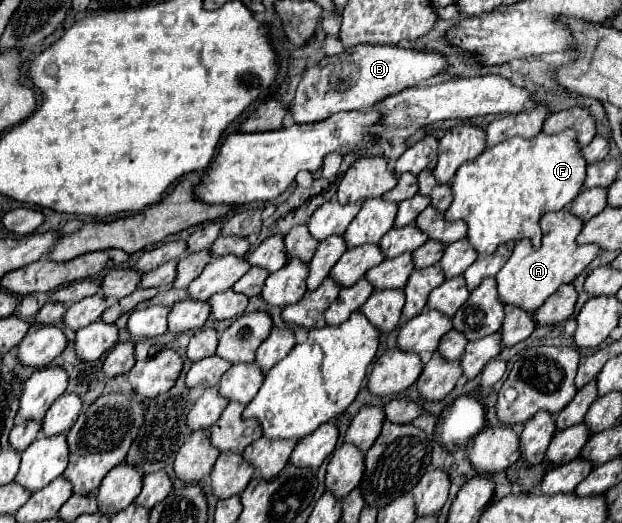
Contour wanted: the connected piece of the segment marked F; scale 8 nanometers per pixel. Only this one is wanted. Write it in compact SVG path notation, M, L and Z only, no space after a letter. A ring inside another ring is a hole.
M563 130L561 134L547 136L547 134L537 134L531 140L523 138L509 138L483 154L479 154L473 162L463 164L453 182L451 182L451 192L453 192L453 202L445 212L445 218L455 222L455 220L465 220L467 222L467 240L469 244L479 252L479 254L493 254L501 244L507 242L519 242L523 238L531 240L533 248L537 250L537 222L545 212L555 212L567 206L583 186L585 178L585 160L581 158L581 148L575 142L573 130Z

